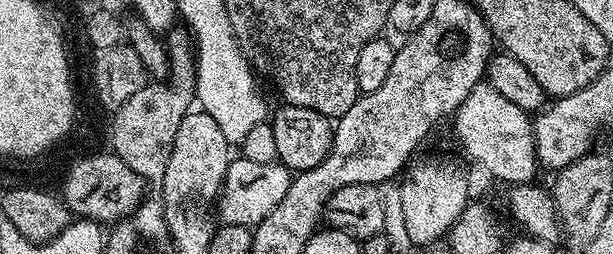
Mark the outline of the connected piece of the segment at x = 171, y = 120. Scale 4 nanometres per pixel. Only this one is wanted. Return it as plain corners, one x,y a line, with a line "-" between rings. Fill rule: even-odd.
174,26
165,39
165,48
169,51
169,78
167,81
150,82
131,101
124,103
119,110
112,112
111,129
108,138
113,141
112,154
118,155
127,165
127,169
135,169
146,184
159,185
167,173
167,161
171,161
171,149
175,145
175,133
179,133
179,121
188,115
195,103
197,57
195,39
184,26

